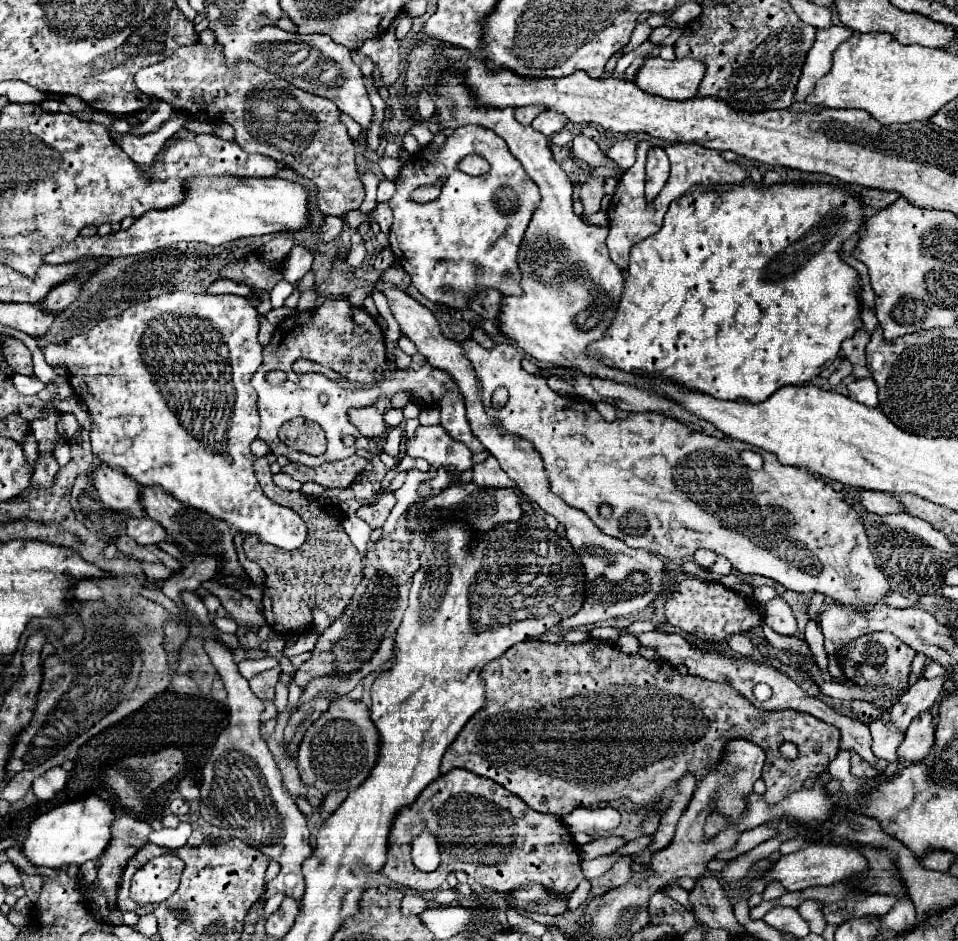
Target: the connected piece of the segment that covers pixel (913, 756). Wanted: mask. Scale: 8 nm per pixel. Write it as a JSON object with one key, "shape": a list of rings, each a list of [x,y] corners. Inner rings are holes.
{"shape":[[[924,711],[910,723],[910,727],[904,735],[904,741],[898,747],[900,759],[904,759],[906,763],[918,763],[930,755],[932,745],[934,745],[932,721],[934,721],[934,717],[928,711]]]}

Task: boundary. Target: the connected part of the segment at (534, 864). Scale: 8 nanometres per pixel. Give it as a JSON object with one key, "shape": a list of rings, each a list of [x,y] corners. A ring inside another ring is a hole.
{"shape":[[[452,769],[448,775],[440,775],[412,805],[398,813],[388,847],[388,861],[382,873],[394,885],[418,891],[440,887],[454,871],[464,871],[476,883],[502,893],[512,893],[528,883],[540,883],[548,893],[562,899],[568,899],[582,881],[580,851],[558,815],[532,811],[520,797],[504,791],[492,779],[472,775],[464,769]],[[420,831],[432,831],[436,841],[440,841],[442,863],[432,873],[412,867],[412,839]]]}

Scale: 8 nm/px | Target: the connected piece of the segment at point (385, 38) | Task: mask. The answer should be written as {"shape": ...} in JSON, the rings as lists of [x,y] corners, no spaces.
{"shape":[[[392,19],[388,31],[380,35],[380,39],[366,40],[364,47],[358,49],[380,67],[382,81],[386,85],[392,85],[400,77],[400,49],[394,37],[394,29],[396,29],[396,19]]]}

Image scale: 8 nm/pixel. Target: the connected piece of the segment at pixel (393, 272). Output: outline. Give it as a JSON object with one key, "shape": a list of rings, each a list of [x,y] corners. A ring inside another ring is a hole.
{"shape":[[[396,263],[396,265],[392,265],[390,269],[386,269],[386,271],[382,273],[380,281],[382,281],[382,283],[396,285],[396,287],[406,287],[406,289],[412,285],[412,281],[408,279],[408,273],[406,273],[398,263]]]}

